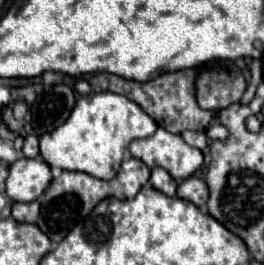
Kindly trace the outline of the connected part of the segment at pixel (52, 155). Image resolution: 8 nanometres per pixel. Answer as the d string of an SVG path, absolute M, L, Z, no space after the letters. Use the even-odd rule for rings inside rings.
M113 92L87 94L77 100L71 116L63 126L41 136L41 156L49 166L57 166L61 170L77 170L101 180L111 180L117 176L125 148L129 148L131 140L147 138L155 130L157 122L129 98Z

